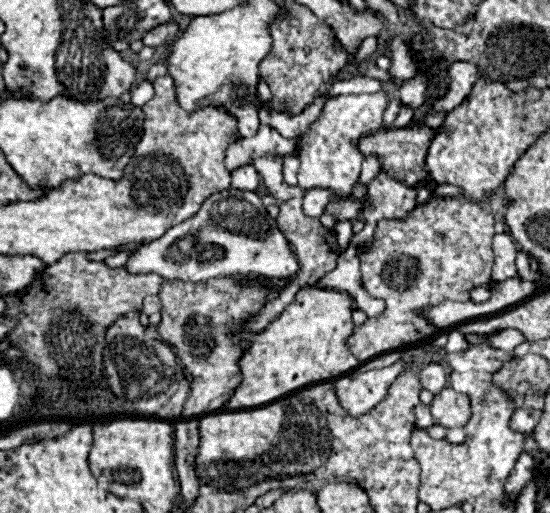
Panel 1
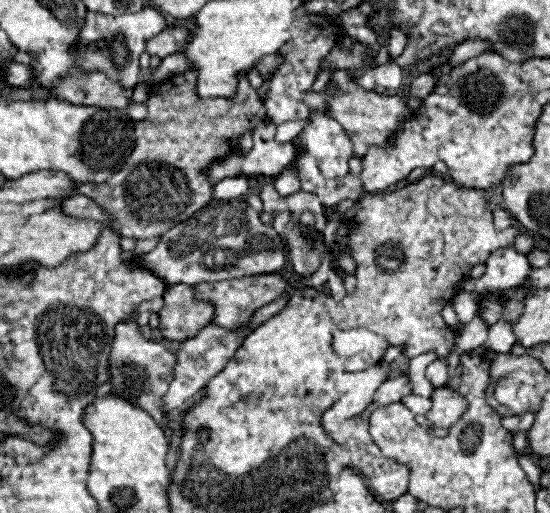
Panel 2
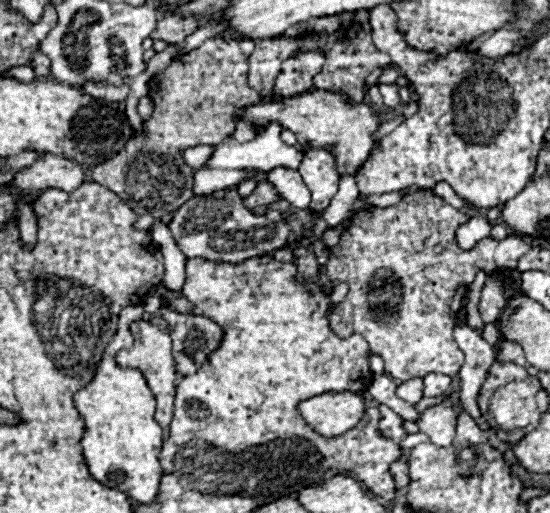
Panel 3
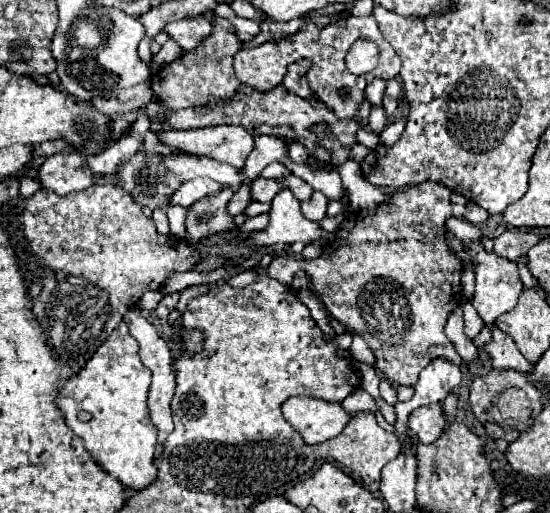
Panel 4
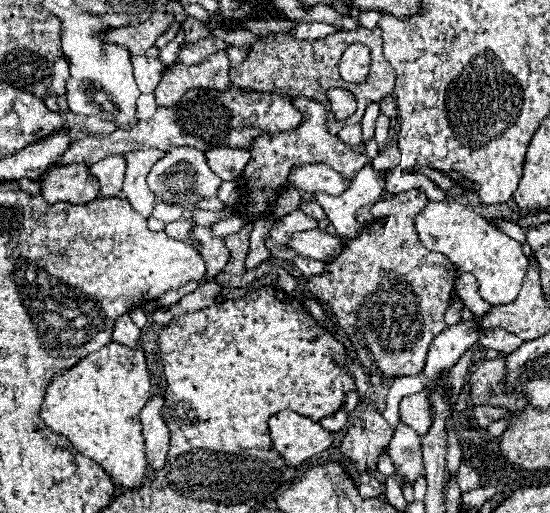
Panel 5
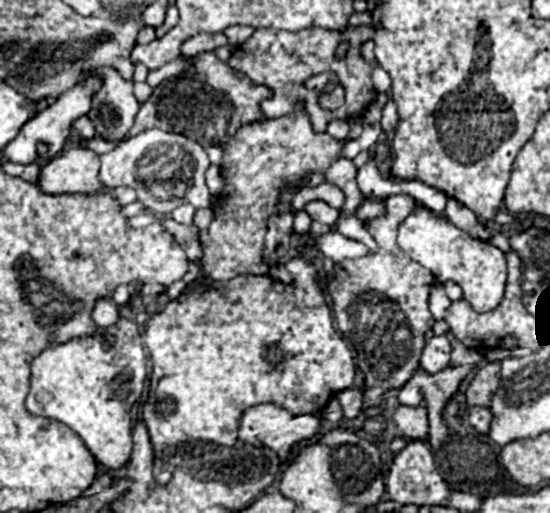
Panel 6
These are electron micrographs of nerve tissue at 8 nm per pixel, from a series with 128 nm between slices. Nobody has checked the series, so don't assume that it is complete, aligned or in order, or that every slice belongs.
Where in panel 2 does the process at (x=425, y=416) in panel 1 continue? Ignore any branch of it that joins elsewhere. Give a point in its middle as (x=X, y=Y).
(x=419, y=406)

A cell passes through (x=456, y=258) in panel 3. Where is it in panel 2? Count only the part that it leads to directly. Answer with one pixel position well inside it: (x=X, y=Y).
(x=412, y=245)

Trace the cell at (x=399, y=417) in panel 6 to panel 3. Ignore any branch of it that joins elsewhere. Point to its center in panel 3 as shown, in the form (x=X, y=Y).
(x=438, y=423)

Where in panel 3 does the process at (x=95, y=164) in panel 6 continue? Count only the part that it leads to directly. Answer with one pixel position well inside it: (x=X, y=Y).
(x=51, y=172)

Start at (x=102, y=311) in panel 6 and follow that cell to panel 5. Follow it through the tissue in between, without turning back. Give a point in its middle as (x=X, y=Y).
(x=125, y=332)

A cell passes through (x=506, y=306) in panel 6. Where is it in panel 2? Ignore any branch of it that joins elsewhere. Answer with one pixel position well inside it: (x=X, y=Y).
(x=547, y=318)

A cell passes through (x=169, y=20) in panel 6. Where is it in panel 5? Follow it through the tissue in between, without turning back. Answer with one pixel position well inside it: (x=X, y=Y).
(x=169, y=55)

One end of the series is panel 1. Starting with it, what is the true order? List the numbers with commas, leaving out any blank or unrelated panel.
1, 2, 3, 4, 5, 6

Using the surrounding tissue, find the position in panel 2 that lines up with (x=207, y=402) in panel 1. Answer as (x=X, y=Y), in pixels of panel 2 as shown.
(x=203, y=403)

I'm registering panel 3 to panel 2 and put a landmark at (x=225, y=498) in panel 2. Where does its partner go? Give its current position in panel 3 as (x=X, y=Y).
(x=225, y=484)

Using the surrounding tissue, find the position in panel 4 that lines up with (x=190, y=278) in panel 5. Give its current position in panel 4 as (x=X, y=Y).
(x=191, y=266)

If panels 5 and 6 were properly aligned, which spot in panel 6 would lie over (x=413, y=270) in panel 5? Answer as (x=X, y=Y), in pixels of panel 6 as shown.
(x=403, y=285)

